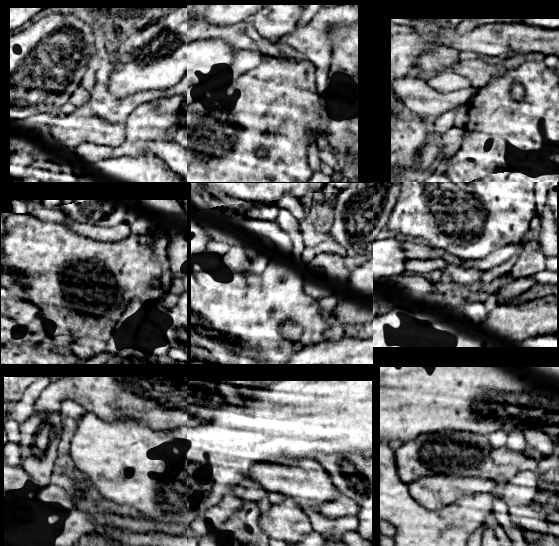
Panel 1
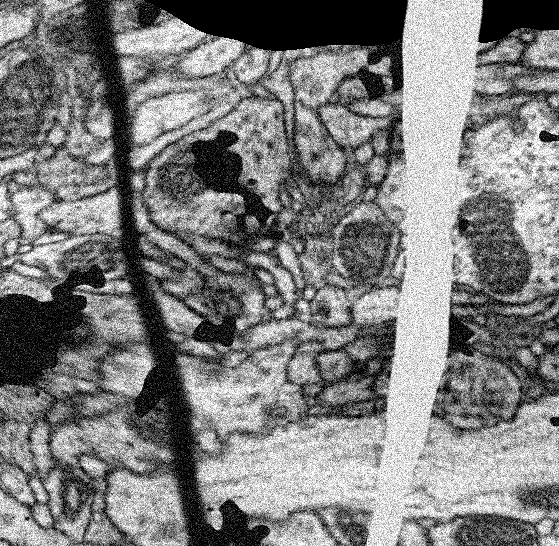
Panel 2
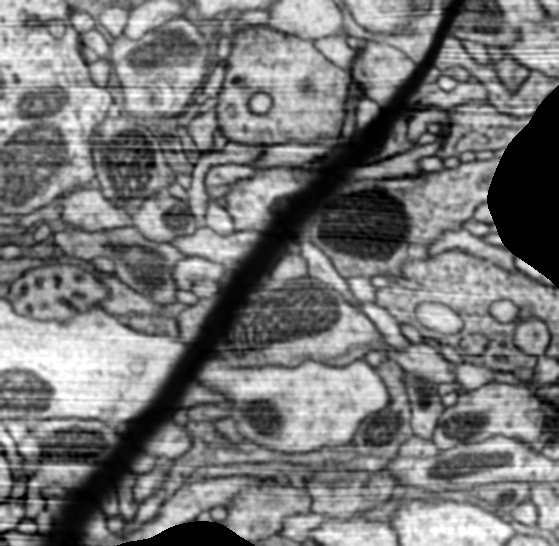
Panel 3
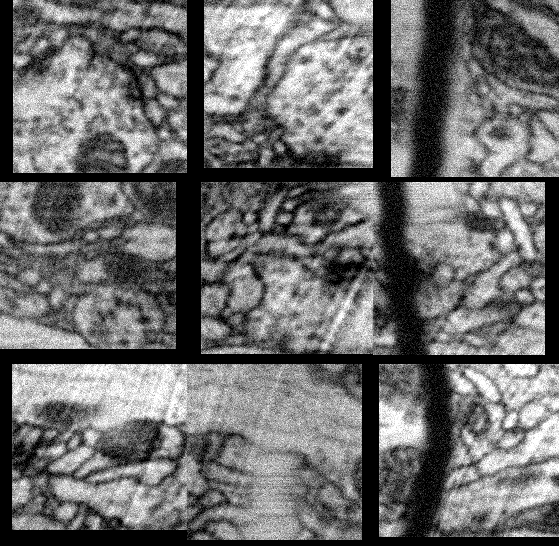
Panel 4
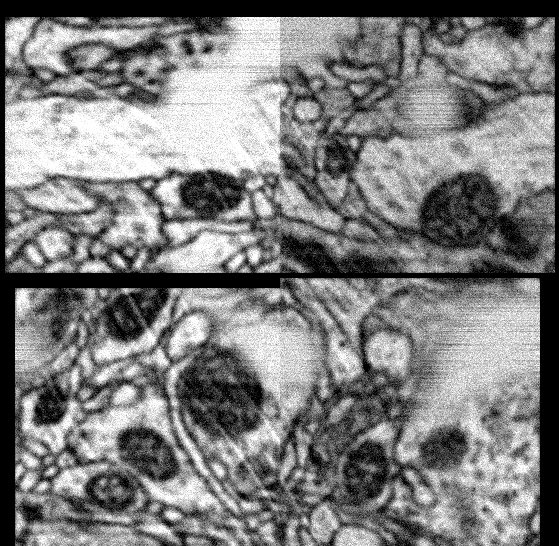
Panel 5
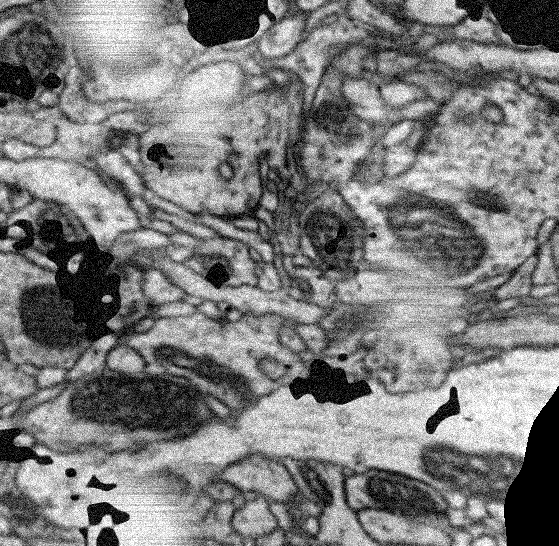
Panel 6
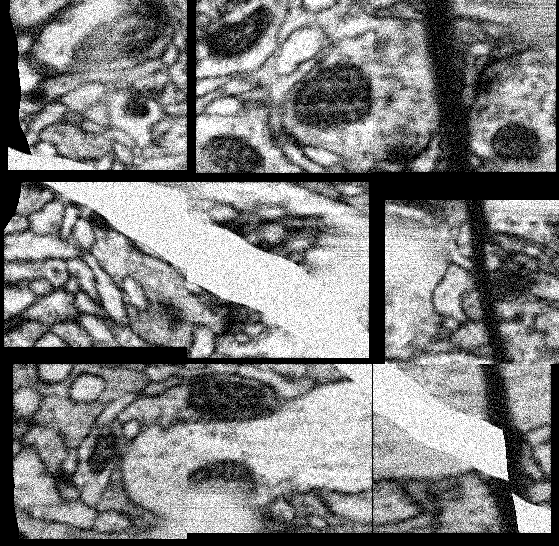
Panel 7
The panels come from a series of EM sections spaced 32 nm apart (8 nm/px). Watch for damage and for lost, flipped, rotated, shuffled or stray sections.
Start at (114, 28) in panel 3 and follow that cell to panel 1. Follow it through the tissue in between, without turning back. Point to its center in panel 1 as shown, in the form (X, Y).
(445, 82)

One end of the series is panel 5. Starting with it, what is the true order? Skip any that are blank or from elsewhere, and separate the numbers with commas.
5, 7, 4, 2, 1, 6, 3

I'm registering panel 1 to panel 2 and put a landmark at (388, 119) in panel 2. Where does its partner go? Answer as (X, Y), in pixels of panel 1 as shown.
(469, 92)

